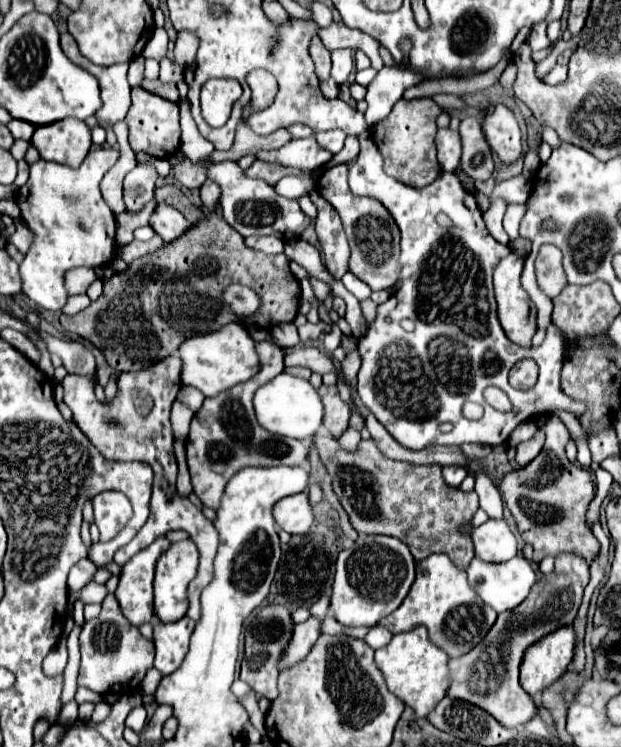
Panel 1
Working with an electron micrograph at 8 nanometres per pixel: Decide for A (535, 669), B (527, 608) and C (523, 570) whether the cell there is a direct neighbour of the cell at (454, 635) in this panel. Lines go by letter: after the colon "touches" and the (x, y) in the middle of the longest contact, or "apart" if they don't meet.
A: apart
B: touches (479, 641)
C: touches (478, 594)

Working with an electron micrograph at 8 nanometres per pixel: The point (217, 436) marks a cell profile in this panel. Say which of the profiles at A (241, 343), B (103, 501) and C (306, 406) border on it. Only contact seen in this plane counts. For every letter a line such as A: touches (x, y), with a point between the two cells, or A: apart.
A: touches (247, 379)
B: apart
C: touches (256, 416)

